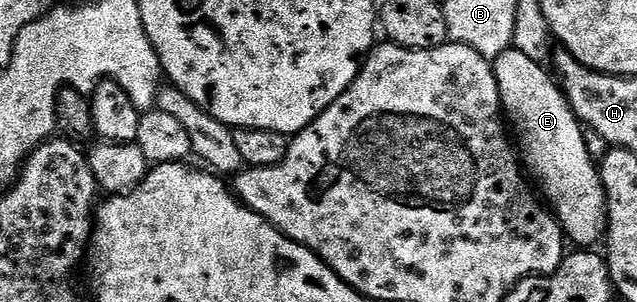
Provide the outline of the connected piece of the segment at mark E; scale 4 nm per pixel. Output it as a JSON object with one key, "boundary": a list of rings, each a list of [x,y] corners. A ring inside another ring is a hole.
{"boundary":[[[515,47],[497,56],[492,66],[501,106],[511,125],[520,159],[539,188],[541,183],[540,191],[561,223],[561,231],[577,246],[597,246],[593,244],[600,240],[602,243],[607,232],[607,209],[599,164],[588,153],[585,128],[566,102],[550,69],[544,63],[527,58]]]}

